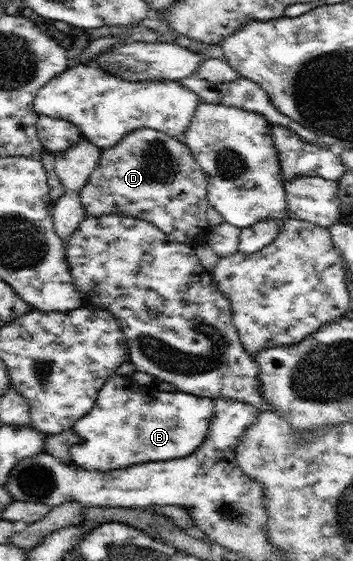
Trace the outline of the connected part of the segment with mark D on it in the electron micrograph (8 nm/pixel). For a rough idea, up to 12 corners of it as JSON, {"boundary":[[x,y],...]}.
{"boundary":[[131,131],[80,191],[88,216],[210,243],[207,176],[176,137]]}

